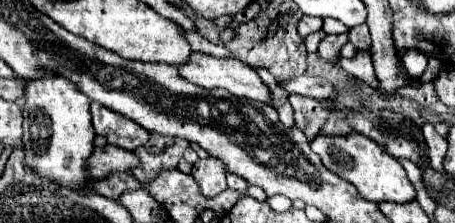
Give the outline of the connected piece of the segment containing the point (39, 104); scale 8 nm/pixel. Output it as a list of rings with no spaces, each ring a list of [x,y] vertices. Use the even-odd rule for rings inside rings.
[[[44,73],[42,77],[30,79],[24,87],[24,99],[26,105],[22,109],[22,141],[26,151],[26,165],[58,185],[84,187],[88,183],[86,159],[94,149],[90,99],[80,93],[80,89],[72,85],[72,81],[68,81],[66,77],[56,77],[56,73]]]

